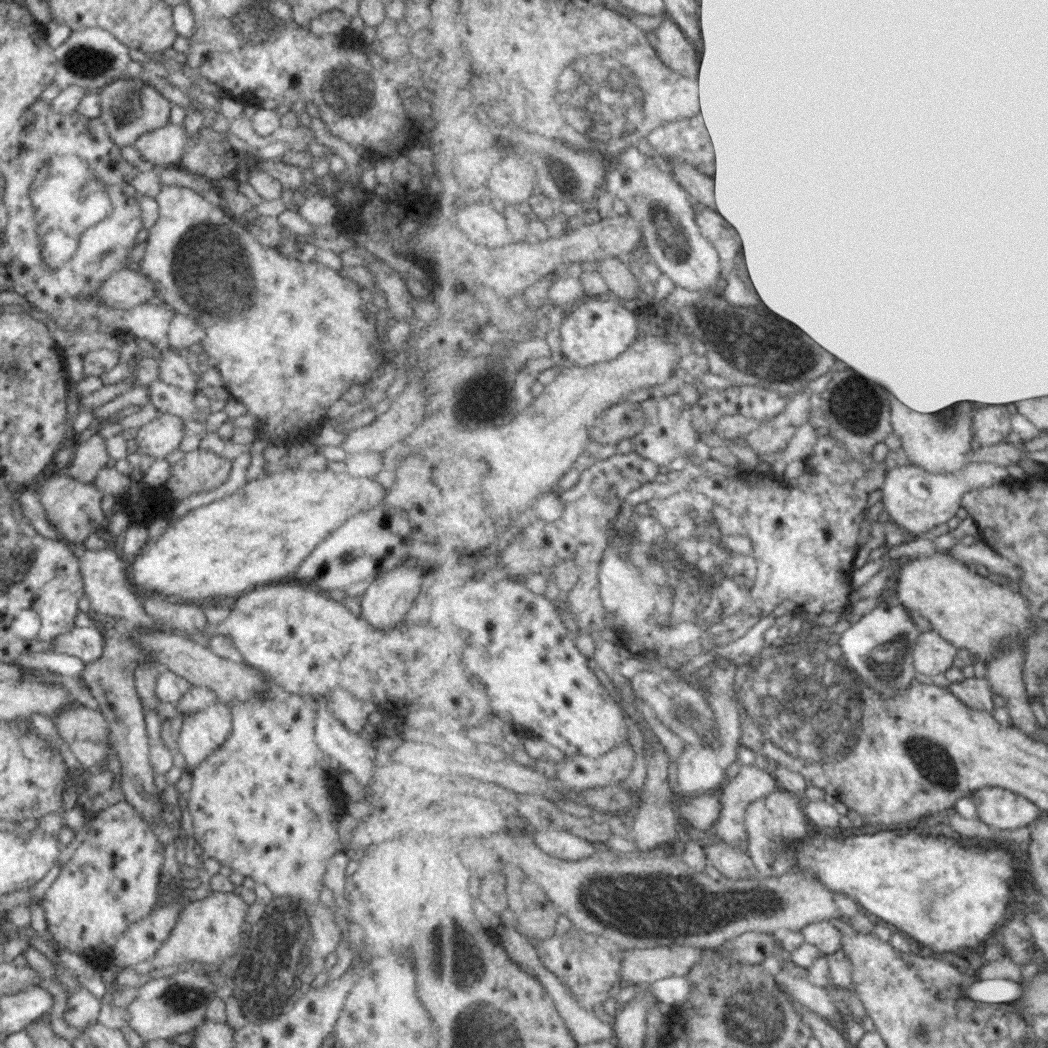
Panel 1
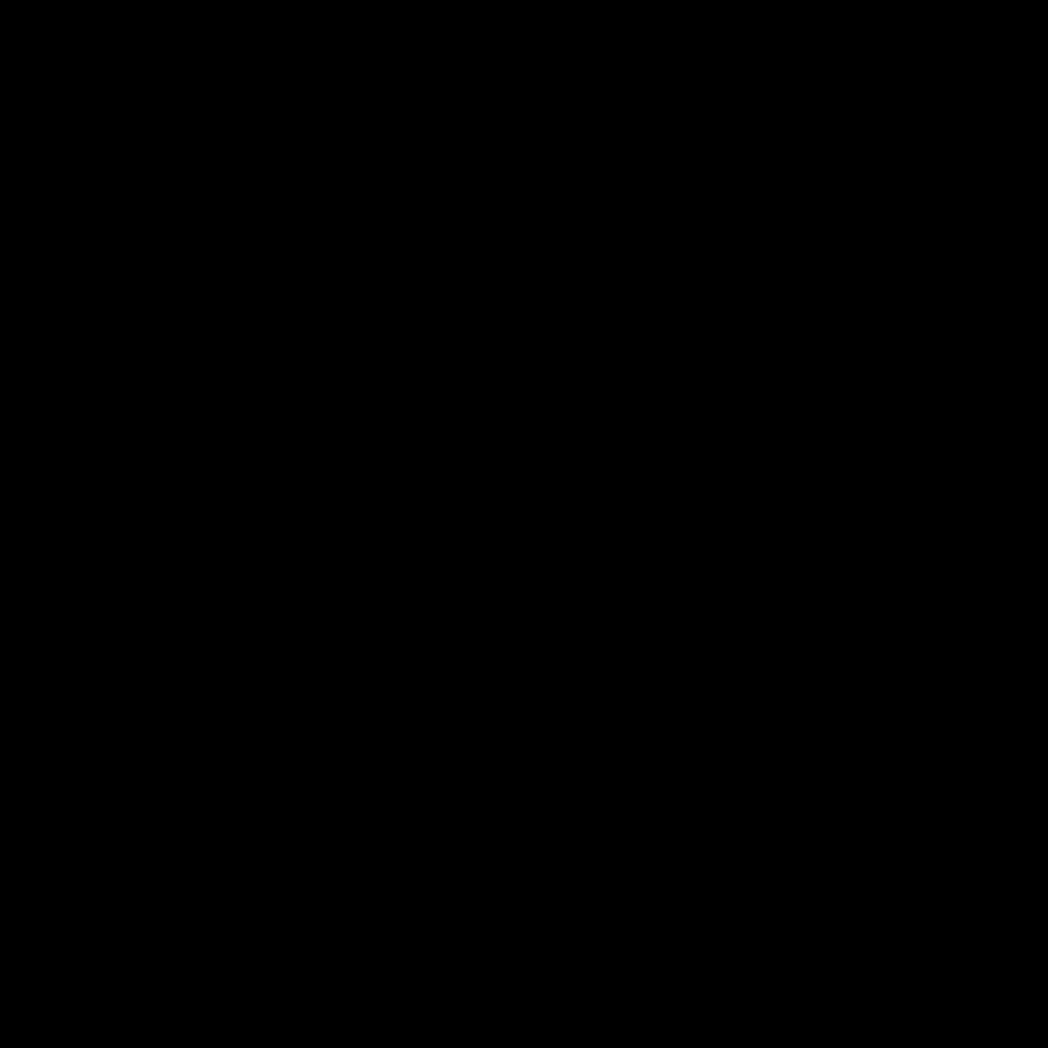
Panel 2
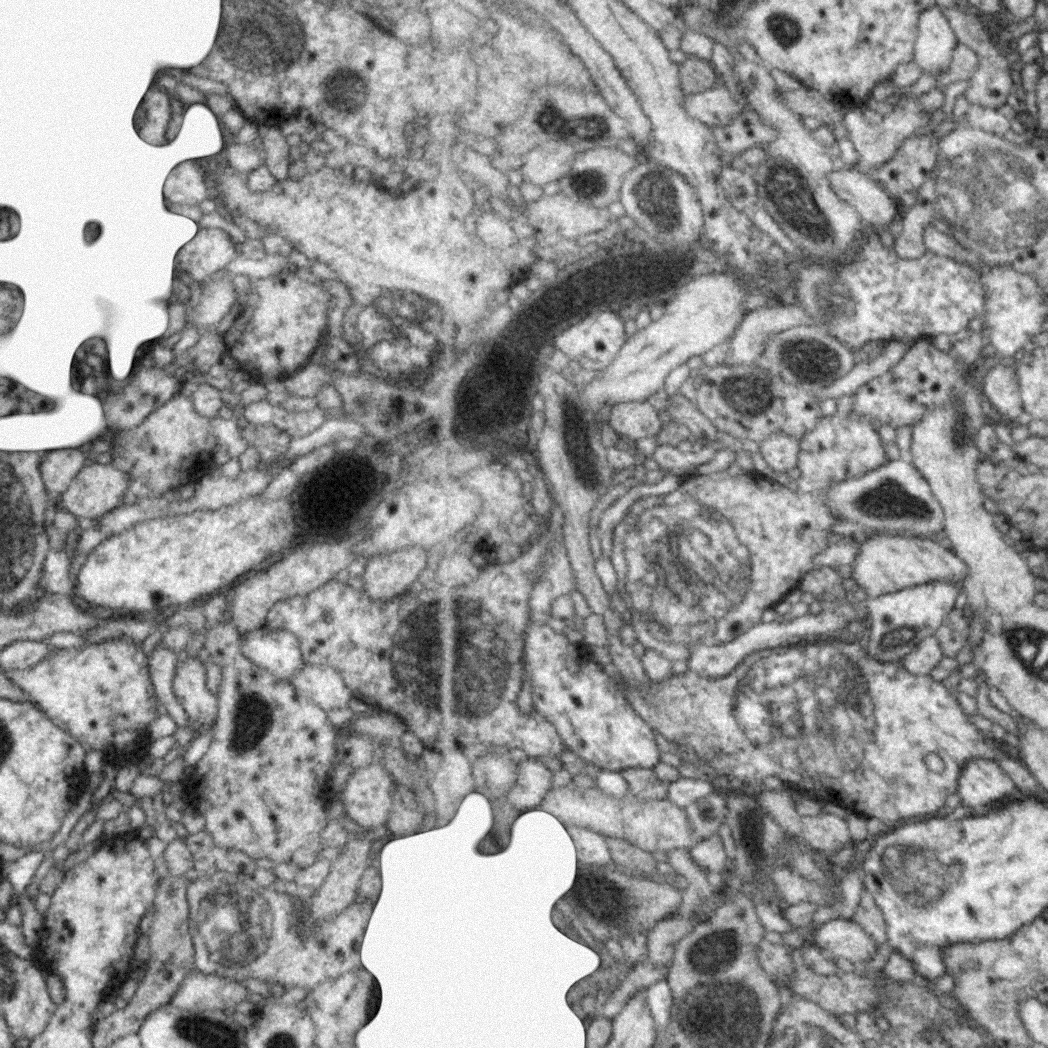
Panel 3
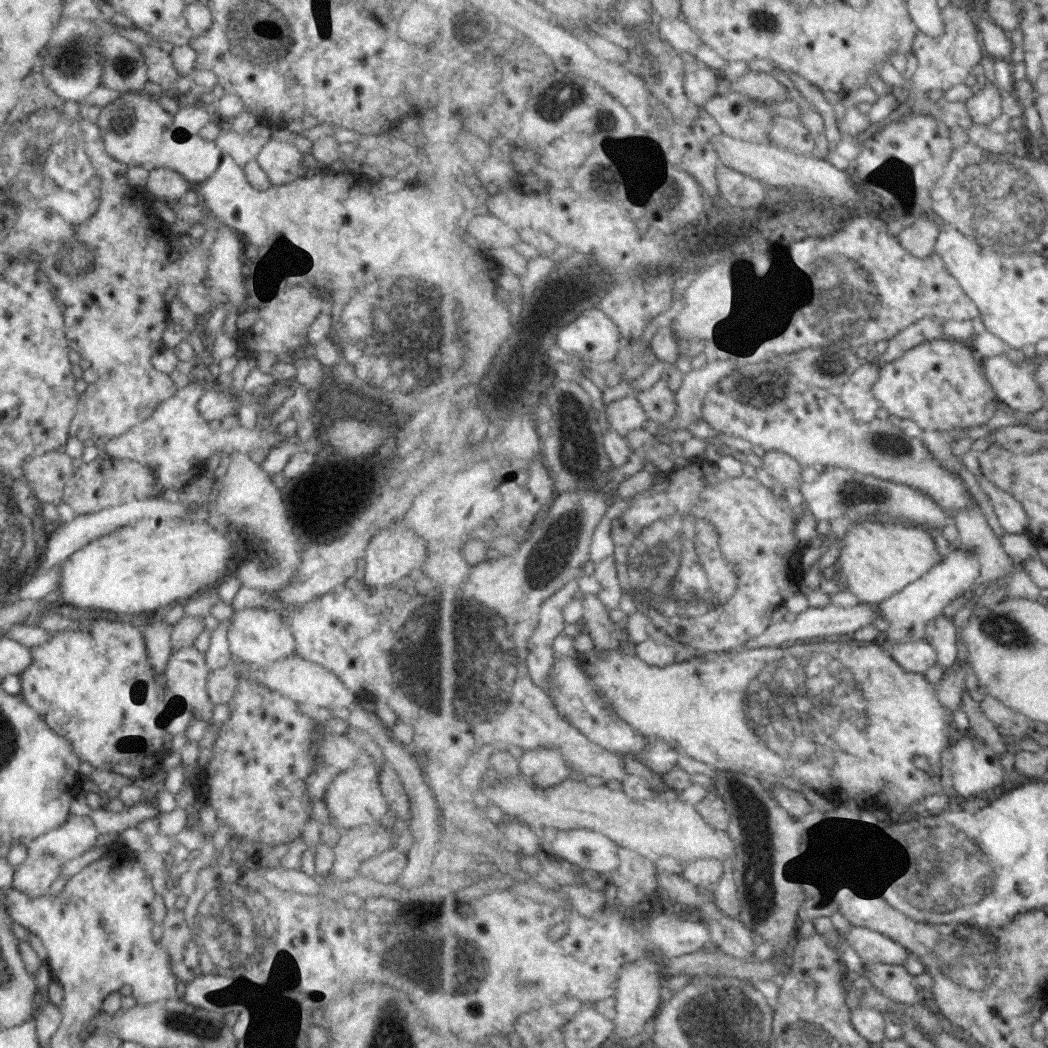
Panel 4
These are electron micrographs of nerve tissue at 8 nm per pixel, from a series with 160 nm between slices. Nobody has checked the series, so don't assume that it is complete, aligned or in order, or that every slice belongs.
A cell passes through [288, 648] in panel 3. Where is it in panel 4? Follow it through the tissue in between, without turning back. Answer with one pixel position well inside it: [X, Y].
[259, 637]

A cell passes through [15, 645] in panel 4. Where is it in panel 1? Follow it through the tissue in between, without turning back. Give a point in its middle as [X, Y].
[86, 643]

